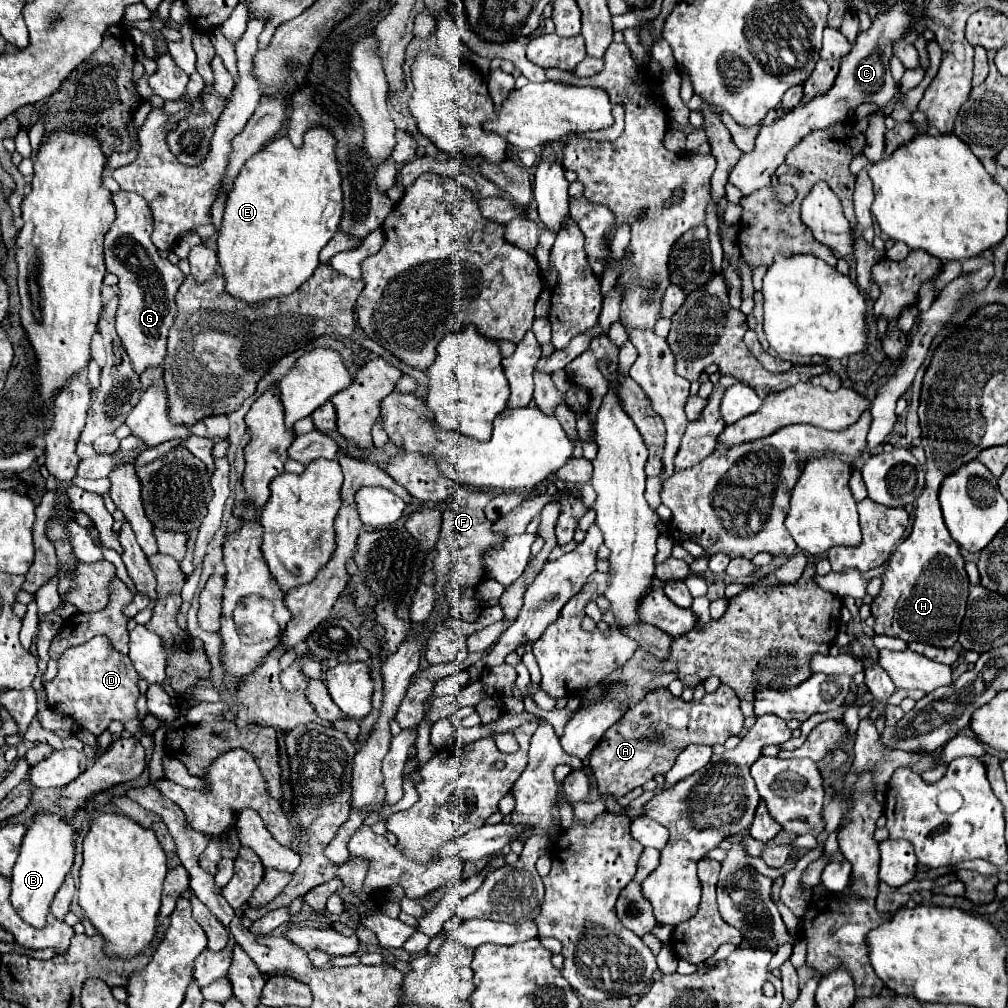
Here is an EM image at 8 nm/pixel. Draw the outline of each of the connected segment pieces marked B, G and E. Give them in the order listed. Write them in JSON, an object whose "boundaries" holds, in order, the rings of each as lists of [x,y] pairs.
{"boundaries":[[[[39,813],[35,817],[35,823],[27,829],[27,835],[21,845],[21,853],[13,867],[11,905],[19,913],[19,917],[35,929],[45,927],[49,905],[57,889],[63,885],[65,875],[73,867],[73,855],[75,855],[73,841],[75,841],[75,829],[53,813]]],[[[111,193],[111,203],[117,211],[115,221],[105,233],[105,265],[109,273],[119,277],[119,309],[117,335],[131,357],[133,369],[141,375],[151,365],[161,365],[167,347],[167,335],[175,321],[175,293],[183,283],[183,271],[169,259],[163,259],[151,243],[153,217],[143,197],[135,193]]],[[[317,125],[317,129],[309,129],[309,133],[305,133],[301,147],[295,147],[289,137],[281,137],[267,143],[243,165],[235,179],[235,187],[229,193],[223,227],[217,239],[217,257],[227,281],[227,293],[247,303],[257,303],[291,295],[313,275],[319,265],[319,251],[339,231],[343,213],[343,191],[335,147],[337,141],[333,133]]]]}

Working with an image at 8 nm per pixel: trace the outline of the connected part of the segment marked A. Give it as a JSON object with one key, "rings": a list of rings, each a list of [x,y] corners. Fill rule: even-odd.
{"rings":[[[719,685],[719,689],[715,693],[707,693],[701,701],[689,701],[685,703],[683,699],[677,699],[669,693],[669,689],[659,689],[655,693],[647,693],[645,701],[639,701],[637,705],[633,705],[601,739],[601,743],[593,749],[591,757],[589,757],[589,765],[593,769],[593,777],[597,779],[597,787],[599,793],[609,795],[613,799],[623,797],[625,793],[629,793],[635,787],[641,787],[643,783],[647,783],[649,779],[653,779],[657,773],[665,775],[673,765],[677,755],[691,743],[697,745],[723,745],[729,737],[739,735],[741,727],[743,727],[743,713],[739,709],[739,697],[737,693],[727,687],[727,685]],[[653,731],[661,731],[665,735],[663,743],[651,743],[647,741],[647,737]]]}

